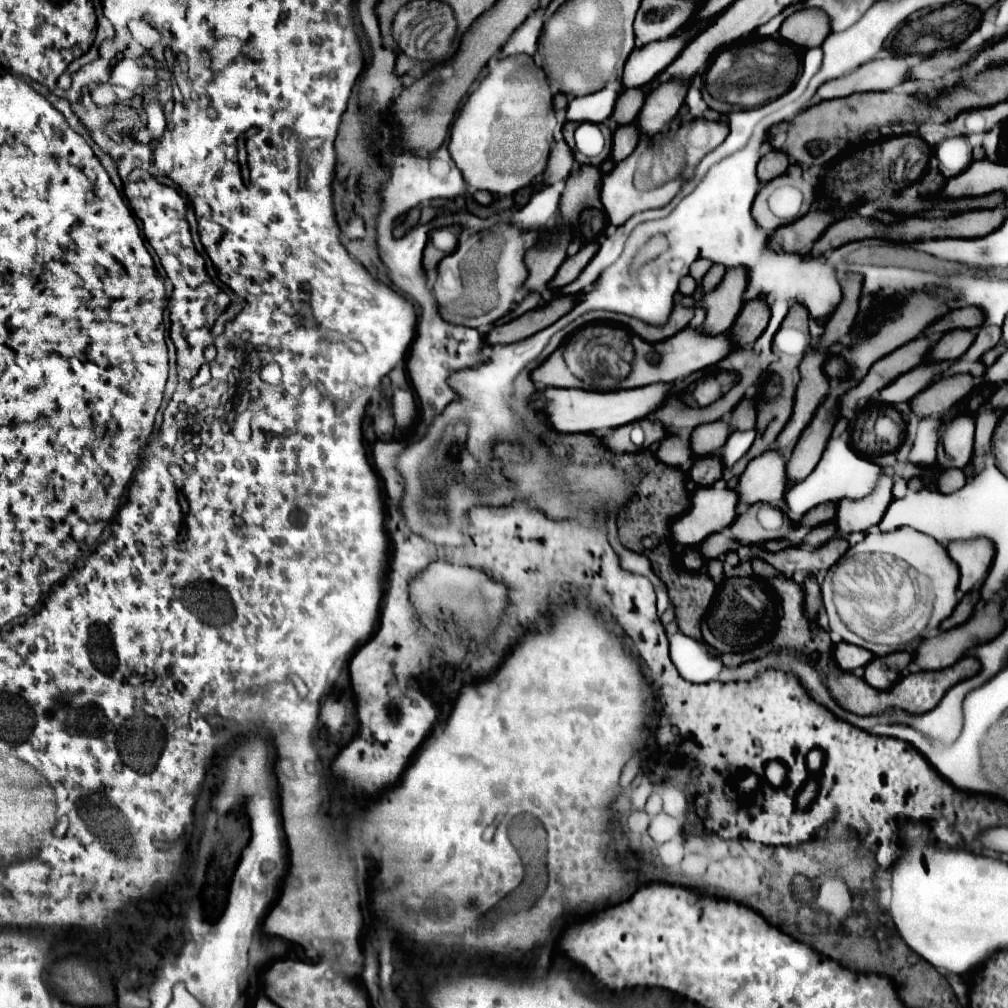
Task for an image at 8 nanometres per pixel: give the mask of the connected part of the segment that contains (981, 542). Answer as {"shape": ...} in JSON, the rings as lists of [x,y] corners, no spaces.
{"shape":[[[966,539],[948,543],[948,555],[960,567],[960,585],[962,593],[976,589],[980,581],[984,581],[992,559],[994,559],[994,543],[988,539]]]}

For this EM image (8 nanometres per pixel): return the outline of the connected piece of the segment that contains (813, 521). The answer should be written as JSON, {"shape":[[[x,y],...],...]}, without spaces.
{"shape":[[[822,503],[820,507],[814,507],[810,513],[806,513],[806,517],[800,521],[800,525],[822,525],[822,523],[830,523],[836,517],[836,503]]]}

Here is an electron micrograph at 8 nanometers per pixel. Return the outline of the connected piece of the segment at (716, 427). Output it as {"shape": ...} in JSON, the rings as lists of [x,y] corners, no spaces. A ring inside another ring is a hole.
{"shape":[[[718,419],[714,423],[704,423],[698,425],[692,431],[692,451],[696,455],[712,455],[712,453],[720,453],[724,443],[728,441],[730,435],[730,423],[724,419]]]}

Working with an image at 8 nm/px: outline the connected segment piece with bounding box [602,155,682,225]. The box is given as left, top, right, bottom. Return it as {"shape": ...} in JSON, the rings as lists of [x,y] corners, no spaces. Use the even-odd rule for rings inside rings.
{"shape":[[[632,155],[614,165],[602,181],[602,205],[612,225],[626,223],[634,213],[666,207],[680,191],[682,179],[674,179],[660,189],[640,191],[632,189]]]}

